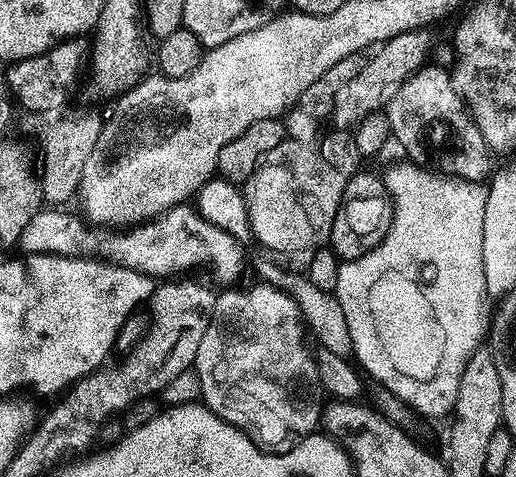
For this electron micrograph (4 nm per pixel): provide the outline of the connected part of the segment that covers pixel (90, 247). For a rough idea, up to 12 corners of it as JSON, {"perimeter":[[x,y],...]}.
{"perimeter":[[192,204],[126,231],[45,207],[22,254],[100,258],[154,279],[247,269],[242,242]]}

